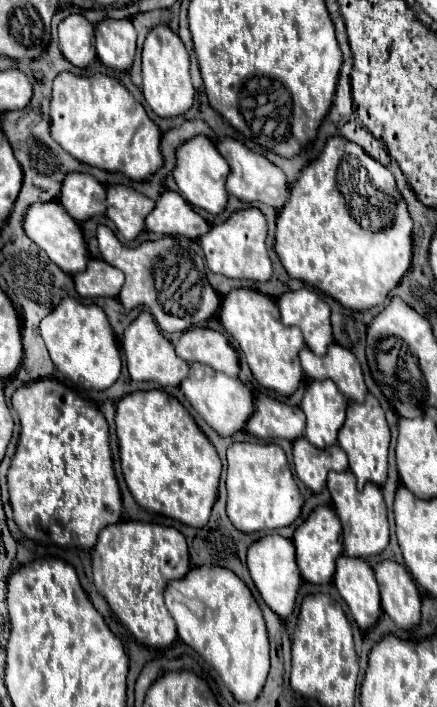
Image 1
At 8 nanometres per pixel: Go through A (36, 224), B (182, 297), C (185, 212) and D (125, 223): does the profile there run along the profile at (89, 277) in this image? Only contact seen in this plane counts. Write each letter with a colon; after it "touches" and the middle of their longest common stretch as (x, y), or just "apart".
A: touches (84, 269)
B: touches (117, 269)
C: apart
D: apart

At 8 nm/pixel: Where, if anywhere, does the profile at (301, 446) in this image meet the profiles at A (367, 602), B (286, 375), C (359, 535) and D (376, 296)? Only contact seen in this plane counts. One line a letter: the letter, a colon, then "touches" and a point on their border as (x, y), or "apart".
A: apart
B: apart
C: touches (336, 471)
D: apart

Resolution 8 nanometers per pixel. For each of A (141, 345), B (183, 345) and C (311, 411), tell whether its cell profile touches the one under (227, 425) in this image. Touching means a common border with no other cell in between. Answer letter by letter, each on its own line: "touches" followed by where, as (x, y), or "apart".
A: touches (185, 376)
B: touches (214, 369)
C: apart

